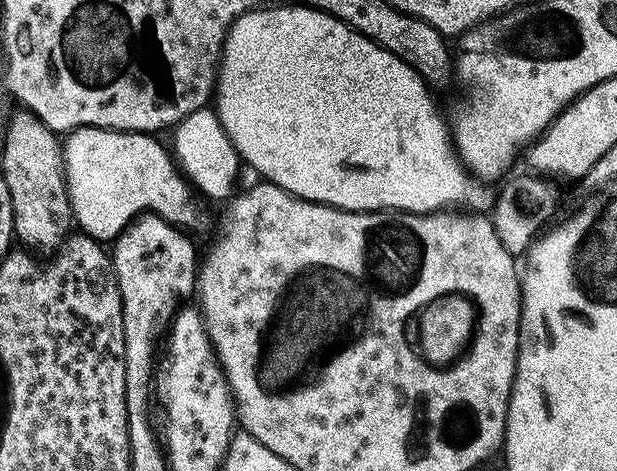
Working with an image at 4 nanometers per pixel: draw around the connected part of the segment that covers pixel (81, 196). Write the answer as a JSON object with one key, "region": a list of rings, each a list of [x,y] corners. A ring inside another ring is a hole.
{"region":[[[75,128],[63,137],[64,177],[68,183],[72,219],[83,235],[99,242],[115,241],[137,216],[147,212],[185,230],[193,230],[203,222],[204,212],[199,202],[192,200],[193,189],[182,175],[173,153],[156,140],[159,139],[147,132],[115,132],[113,128]]]}

